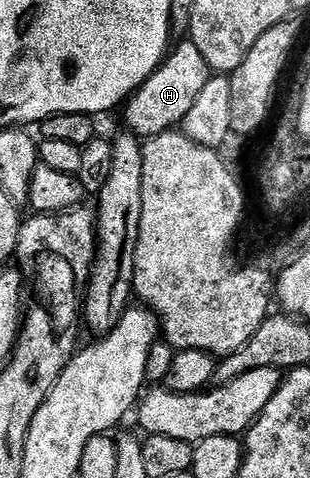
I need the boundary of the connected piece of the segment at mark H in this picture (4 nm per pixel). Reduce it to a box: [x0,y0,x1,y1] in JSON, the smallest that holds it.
[124,40,211,140]

